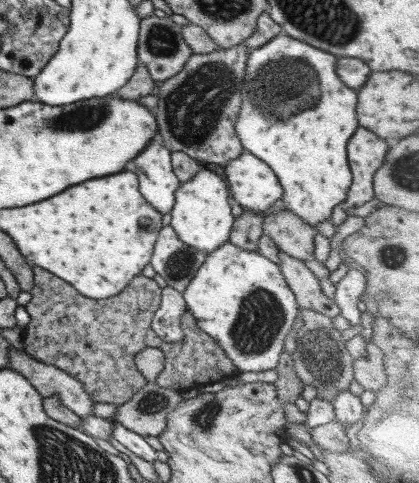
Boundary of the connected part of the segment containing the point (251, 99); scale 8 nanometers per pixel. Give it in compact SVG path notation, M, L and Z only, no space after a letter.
M280 33L262 47L249 50L243 81L243 100L235 128L246 152L259 157L275 171L284 189L280 200L286 211L292 211L312 224L330 220L334 207L343 204L352 184L347 143L358 129L356 117L358 91L348 87L336 73L336 57L308 43Z

